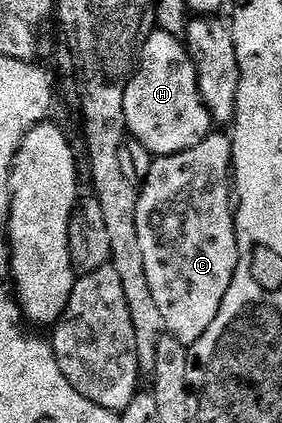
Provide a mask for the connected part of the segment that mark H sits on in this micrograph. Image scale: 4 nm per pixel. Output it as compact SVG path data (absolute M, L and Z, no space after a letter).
M155 29L146 37L140 61L124 92L124 116L127 131L159 158L196 148L212 133L210 113L200 96L198 73L179 35Z

